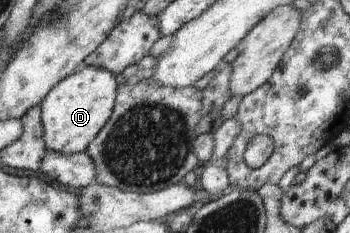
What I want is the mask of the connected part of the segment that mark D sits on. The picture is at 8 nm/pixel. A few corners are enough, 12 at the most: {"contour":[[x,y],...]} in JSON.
{"contour":[[81,67],[40,104],[47,150],[86,151],[119,84]]}

